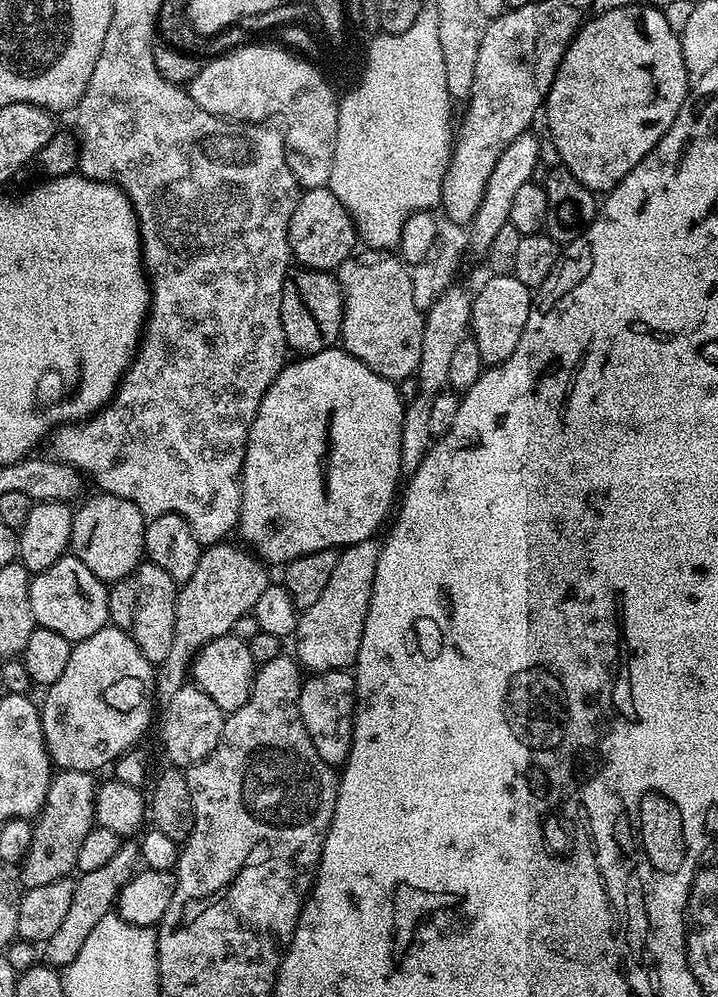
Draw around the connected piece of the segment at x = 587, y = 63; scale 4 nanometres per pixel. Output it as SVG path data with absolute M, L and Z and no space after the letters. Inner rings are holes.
M637 2L621 8L603 9L580 25L576 37L568 43L562 62L548 91L546 116L552 131L552 144L560 155L559 163L592 192L607 194L616 187L646 154L670 130L678 110L690 91L690 75L682 58L678 33L670 30L659 7Z

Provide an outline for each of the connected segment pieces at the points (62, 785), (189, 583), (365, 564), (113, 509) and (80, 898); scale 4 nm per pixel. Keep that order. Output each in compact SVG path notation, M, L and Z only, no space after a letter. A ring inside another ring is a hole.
M60 770L50 782L44 808L35 817L30 850L19 865L20 880L25 889L46 886L50 882L71 877L77 871L76 859L86 834L96 824L95 798L97 777L91 772Z
M221 542L205 547L200 553L200 561L194 574L190 574L190 578L179 585L173 645L156 668L155 697L161 703L168 703L188 682L196 654L202 646L216 637L229 635L236 620L251 611L258 602L258 594L262 594L262 590L266 590L270 582L267 572L269 569L251 551L243 547L235 548L228 543Z
M370 539L347 545L340 552L338 566L334 566L330 582L326 582L322 594L318 594L318 602L299 613L294 633L294 656L301 669L315 674L348 670L355 665L358 646L362 646L366 610L370 606L372 583L380 557L381 545L376 543L375 539Z
M109 492L95 494L72 513L71 555L79 558L99 580L111 582L133 575L145 559L144 525L146 517L134 502Z
M126 838L121 841L114 857L110 858L105 865L83 872L77 877L73 883L70 907L66 910L61 925L51 938L43 943L42 958L46 964L55 968L65 968L72 964L94 927L115 907L121 889L137 873L140 861L139 843L135 839Z

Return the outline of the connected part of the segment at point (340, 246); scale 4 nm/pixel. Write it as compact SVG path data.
M327 186L310 188L297 199L294 206L294 214L288 223L288 244L292 247L293 261L299 267L332 272L342 261L353 255L357 247L355 244L358 244L356 225L346 206L334 198Z

